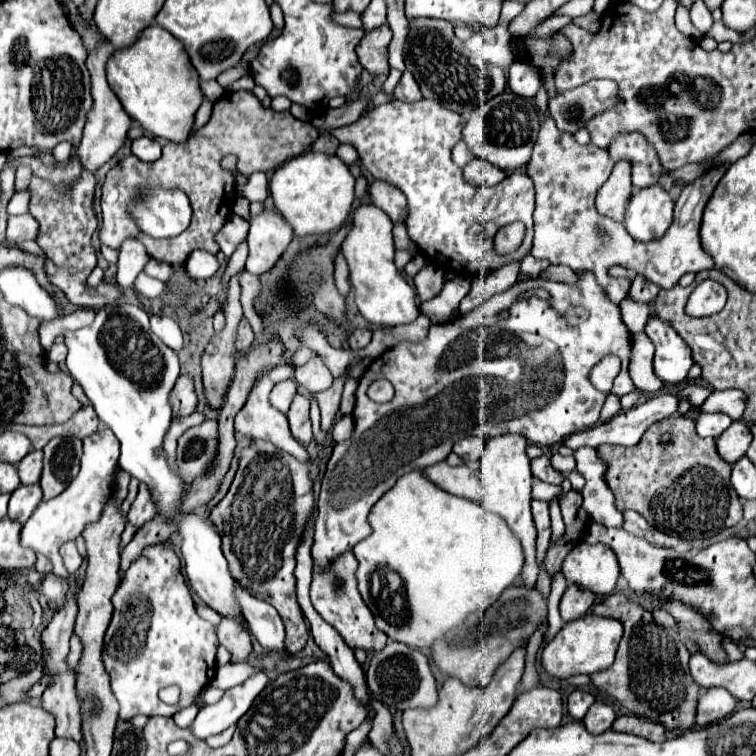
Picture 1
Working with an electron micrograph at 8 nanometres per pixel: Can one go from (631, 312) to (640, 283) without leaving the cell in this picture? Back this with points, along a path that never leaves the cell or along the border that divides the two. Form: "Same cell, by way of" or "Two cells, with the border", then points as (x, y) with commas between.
Two cells, with the border (626, 299), (633, 300), (637, 303), (641, 302), (652, 305)

